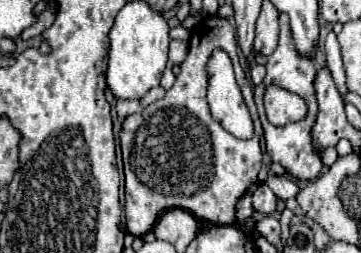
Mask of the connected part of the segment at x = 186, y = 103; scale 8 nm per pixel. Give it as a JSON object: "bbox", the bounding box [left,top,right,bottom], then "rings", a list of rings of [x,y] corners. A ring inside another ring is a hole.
{"bbox":[120,16,262,236],"rings":[[[220,16],[202,18],[192,30],[188,56],[180,64],[180,74],[174,86],[162,100],[146,106],[142,112],[130,114],[122,122],[120,146],[124,156],[126,176],[126,228],[132,236],[144,236],[152,230],[160,212],[168,208],[182,208],[208,224],[234,224],[234,206],[240,196],[256,182],[262,168],[260,150],[260,120],[252,100],[252,86],[238,60],[236,30],[230,20]],[[222,48],[234,62],[238,86],[244,94],[248,110],[254,120],[254,138],[242,142],[226,132],[212,116],[206,104],[206,64],[214,50]]]}

